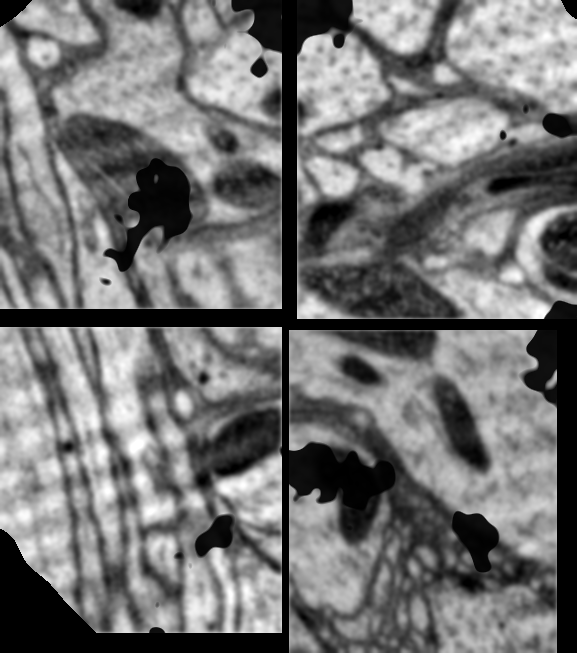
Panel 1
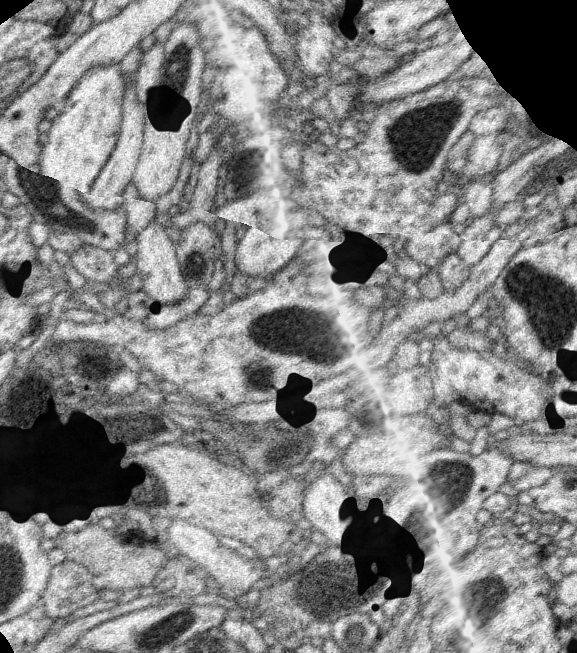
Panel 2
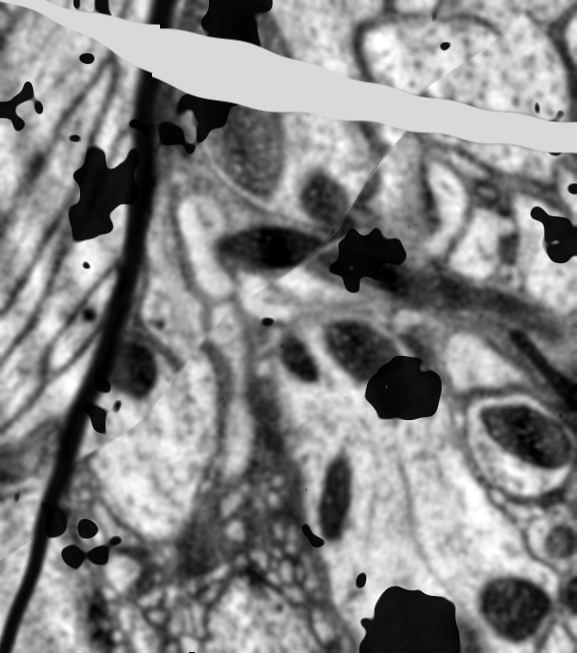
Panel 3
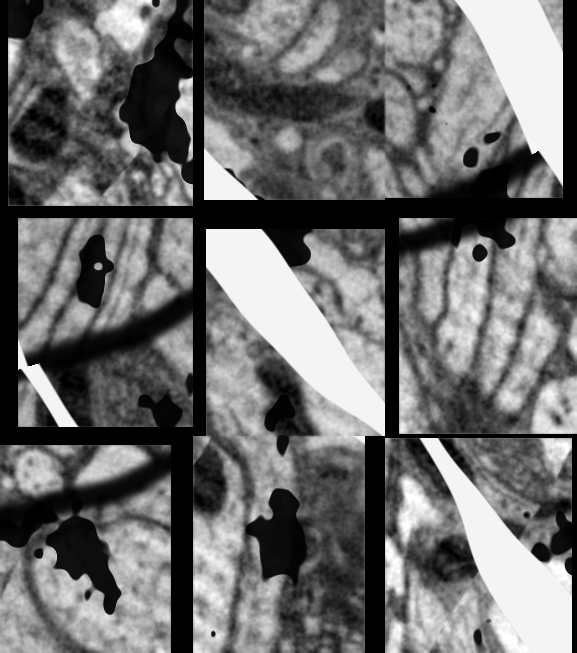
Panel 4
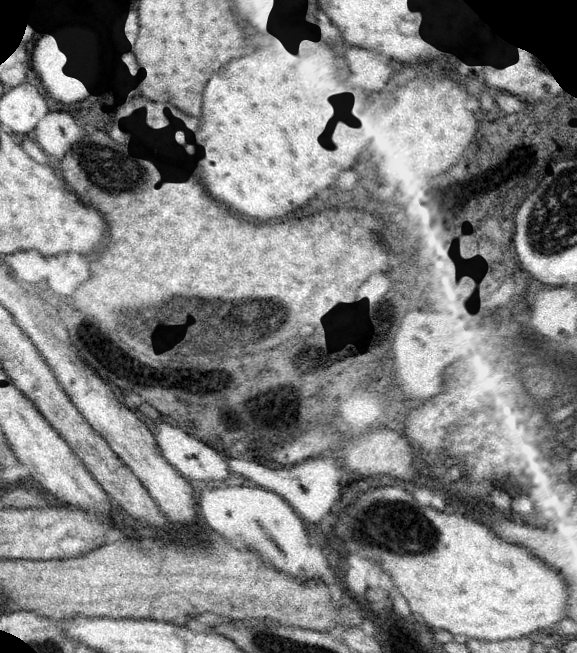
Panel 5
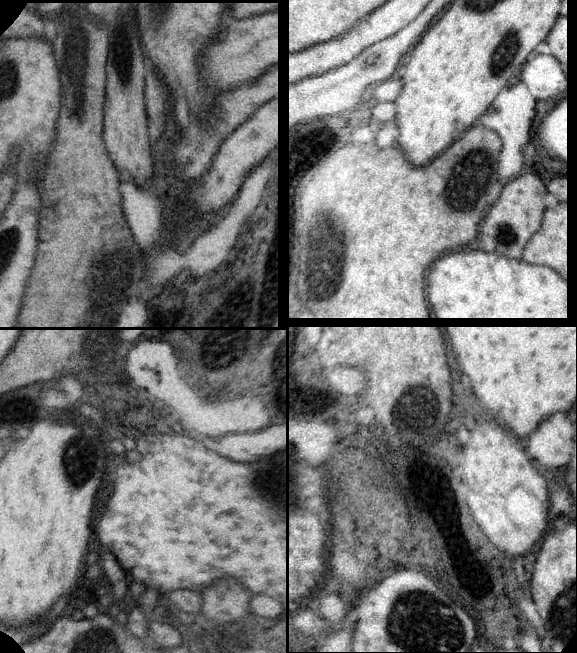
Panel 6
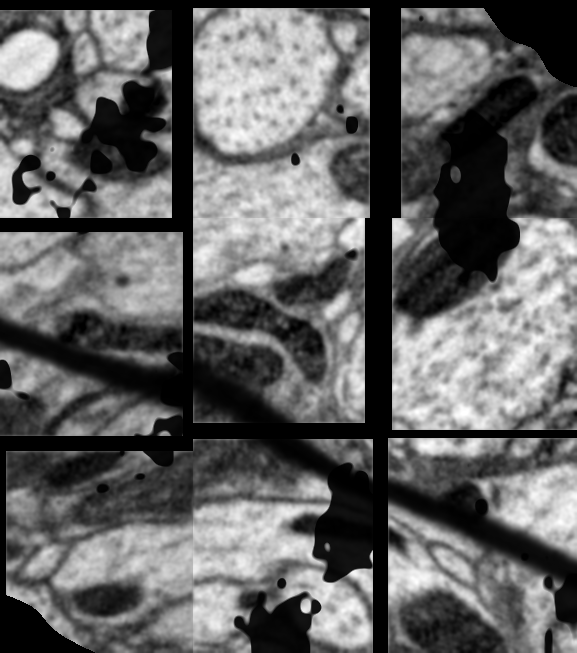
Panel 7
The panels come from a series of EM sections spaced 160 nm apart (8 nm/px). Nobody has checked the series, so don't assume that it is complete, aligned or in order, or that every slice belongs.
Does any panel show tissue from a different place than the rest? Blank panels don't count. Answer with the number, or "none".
2

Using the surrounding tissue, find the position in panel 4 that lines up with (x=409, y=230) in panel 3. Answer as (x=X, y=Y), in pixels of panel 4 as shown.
(x=285, y=37)

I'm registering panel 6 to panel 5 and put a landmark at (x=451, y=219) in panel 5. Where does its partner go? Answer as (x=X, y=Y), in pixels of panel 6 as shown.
(x=422, y=492)

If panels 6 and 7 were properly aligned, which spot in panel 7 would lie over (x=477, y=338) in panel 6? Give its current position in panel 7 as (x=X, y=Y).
(x=259, y=117)

